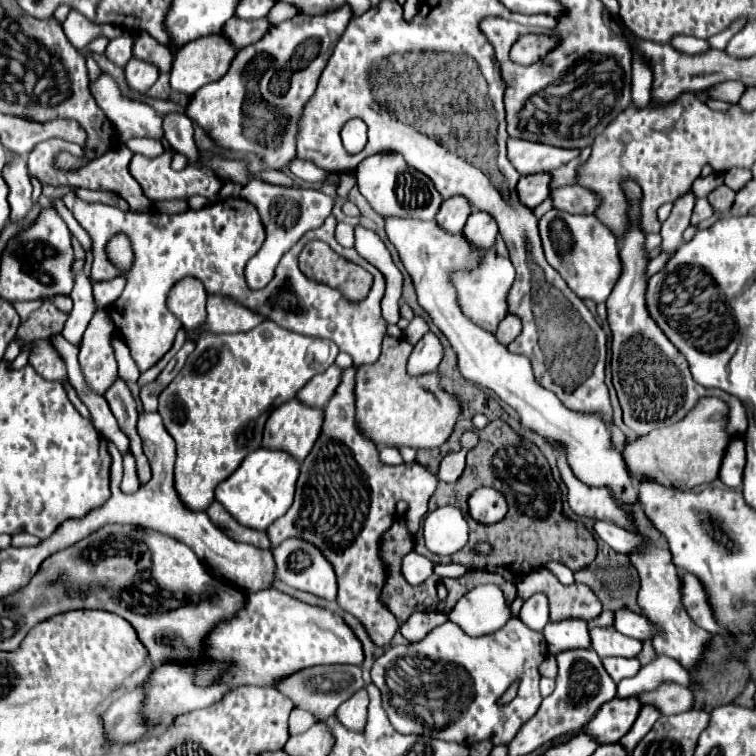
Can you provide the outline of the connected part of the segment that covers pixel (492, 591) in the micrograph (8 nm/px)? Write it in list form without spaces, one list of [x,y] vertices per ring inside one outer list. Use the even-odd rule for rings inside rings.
[[[479,585],[471,589],[449,613],[449,621],[457,623],[471,637],[501,629],[509,617],[511,611],[497,585]]]

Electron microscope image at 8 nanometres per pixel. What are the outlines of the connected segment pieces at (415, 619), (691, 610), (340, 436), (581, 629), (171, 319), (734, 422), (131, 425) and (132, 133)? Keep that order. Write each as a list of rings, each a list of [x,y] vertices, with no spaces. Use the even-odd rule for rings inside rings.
[[[431,611],[431,613],[413,613],[401,627],[401,635],[409,641],[409,643],[415,643],[415,641],[421,641],[431,629],[443,625],[447,621],[447,615],[445,613],[439,613],[439,611]]]
[[[691,573],[681,575],[681,603],[687,609],[689,617],[699,627],[703,627],[709,633],[723,633],[723,629],[719,629],[719,625],[713,619],[711,607],[707,605],[707,597],[703,593],[703,587],[701,587],[699,579]]]
[[[349,367],[343,371],[335,395],[323,409],[325,419],[321,435],[307,459],[301,463],[295,501],[283,517],[271,523],[267,535],[271,541],[271,549],[291,537],[315,545],[333,565],[333,571],[337,575],[339,607],[361,621],[367,635],[377,647],[385,647],[391,643],[399,623],[395,615],[389,613],[383,603],[379,603],[379,591],[385,583],[385,567],[379,559],[377,549],[379,537],[391,527],[395,519],[395,503],[405,499],[405,489],[413,489],[413,485],[417,487],[417,477],[421,487],[421,473],[425,495],[433,495],[439,479],[437,475],[429,473],[429,483],[425,483],[427,473],[417,463],[389,467],[379,461],[377,447],[367,441],[355,427],[353,385],[355,367]]]
[[[579,619],[547,623],[547,627],[543,629],[543,635],[547,639],[551,655],[555,655],[563,649],[587,649],[587,647],[591,647],[587,623],[579,621]]]
[[[71,189],[63,201],[73,211],[79,225],[89,233],[93,241],[93,267],[91,267],[91,283],[109,281],[117,275],[115,265],[105,255],[105,243],[115,233],[123,231],[131,237],[133,251],[135,251],[135,263],[131,271],[127,273],[127,285],[117,301],[113,301],[107,307],[107,313],[111,321],[115,323],[117,333],[127,341],[127,347],[131,349],[131,357],[135,359],[139,371],[147,371],[153,367],[173,345],[176,333],[182,328],[181,322],[168,310],[166,300],[169,287],[183,277],[197,277],[209,295],[221,295],[227,297],[251,311],[257,311],[265,319],[281,325],[283,329],[295,331],[299,335],[307,337],[321,337],[329,339],[335,345],[339,345],[339,351],[349,353],[353,357],[353,365],[365,365],[375,363],[381,353],[381,339],[385,335],[385,321],[381,319],[381,297],[385,291],[383,275],[367,263],[355,249],[341,247],[335,237],[335,217],[329,215],[325,223],[303,235],[279,261],[273,279],[263,289],[251,289],[245,281],[245,265],[247,261],[261,249],[266,237],[265,227],[260,215],[249,201],[241,197],[223,199],[217,203],[211,203],[199,211],[189,209],[185,213],[177,215],[165,215],[159,211],[121,211],[111,205],[103,203],[89,203],[77,197],[75,189]],[[321,239],[325,241],[335,253],[351,259],[353,263],[365,267],[373,275],[373,287],[375,295],[369,295],[359,305],[351,305],[339,291],[309,281],[297,267],[297,257],[301,249],[313,241]]]
[[[633,225],[625,235],[619,251],[623,273],[607,299],[607,323],[611,329],[611,371],[613,385],[623,409],[623,423],[637,435],[647,435],[653,429],[669,427],[681,421],[699,399],[713,395],[729,405],[727,433],[737,437],[747,429],[745,411],[737,411],[733,395],[723,393],[721,389],[701,387],[693,381],[687,359],[659,331],[655,321],[651,321],[647,307],[643,305],[643,285],[647,285],[647,277],[643,275],[647,265],[643,241],[645,233]]]
[[[117,379],[115,385],[105,393],[105,399],[115,415],[115,419],[119,421],[119,427],[123,429],[123,433],[129,437],[131,441],[131,455],[135,457],[137,461],[137,473],[141,475],[141,479],[145,481],[145,471],[149,471],[149,461],[147,457],[143,455],[143,449],[141,449],[141,437],[137,435],[137,405],[135,405],[135,399],[129,391],[129,387]]]
[[[103,73],[91,83],[91,93],[123,143],[135,137],[163,139],[163,117],[153,107],[123,97],[109,75]]]

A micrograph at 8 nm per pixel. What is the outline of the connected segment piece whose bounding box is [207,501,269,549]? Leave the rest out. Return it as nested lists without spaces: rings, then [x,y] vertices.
[[[213,501],[209,507],[207,507],[207,515],[209,519],[231,539],[235,541],[241,541],[241,543],[249,543],[249,545],[255,545],[255,547],[261,547],[261,549],[267,549],[269,547],[269,541],[267,541],[267,535],[263,531],[255,531],[255,529],[247,529],[243,525],[239,525],[225,509],[223,505],[219,505],[217,501]]]

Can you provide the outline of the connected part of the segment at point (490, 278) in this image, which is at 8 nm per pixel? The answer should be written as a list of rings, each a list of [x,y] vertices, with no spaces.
[[[491,247],[485,251],[485,257],[477,263],[471,271],[455,271],[451,273],[451,283],[457,289],[457,301],[461,311],[481,329],[493,333],[499,325],[499,321],[507,315],[507,303],[505,295],[511,287],[511,281],[515,279],[515,269],[507,257],[497,255],[497,251]]]

